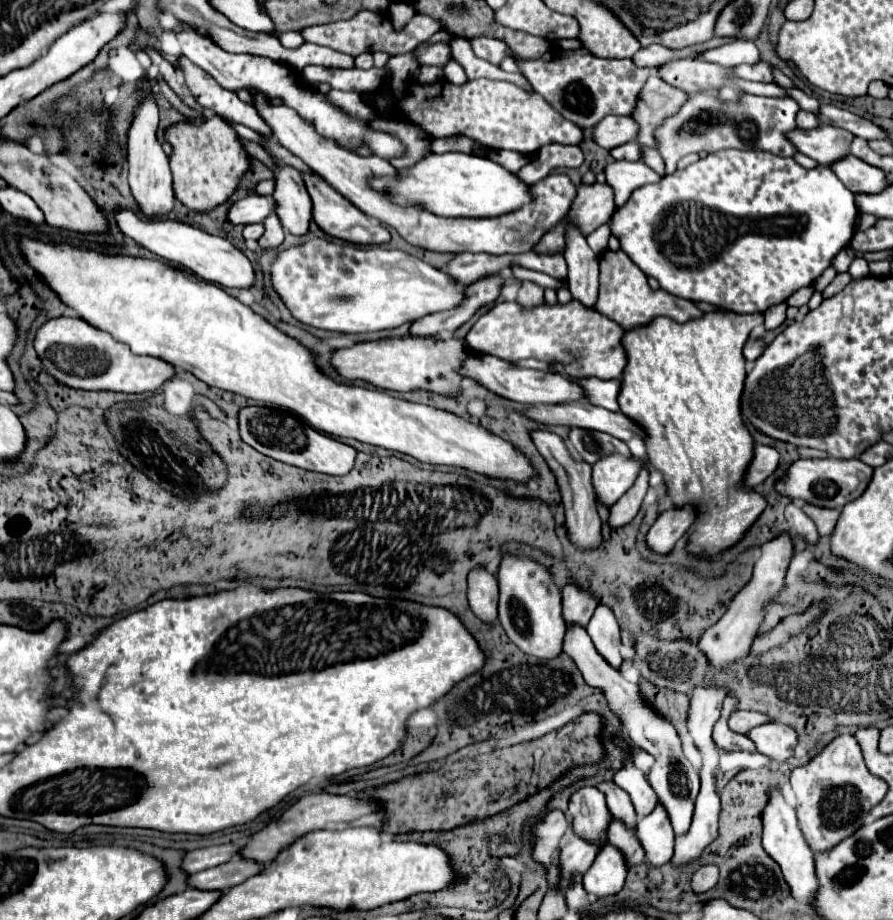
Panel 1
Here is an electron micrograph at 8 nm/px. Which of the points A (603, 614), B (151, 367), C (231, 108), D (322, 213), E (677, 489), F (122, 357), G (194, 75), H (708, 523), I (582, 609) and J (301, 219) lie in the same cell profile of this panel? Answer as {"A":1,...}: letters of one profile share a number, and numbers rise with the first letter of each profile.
{"A":1,"B":2,"C":3,"D":4,"E":5,"F":2,"G":3,"H":5,"I":6,"J":7}

